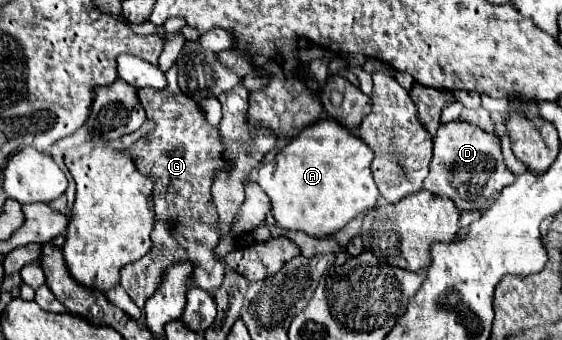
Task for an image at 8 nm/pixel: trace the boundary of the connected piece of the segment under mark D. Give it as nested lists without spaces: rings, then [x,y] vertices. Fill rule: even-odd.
[[[464,121],[442,125],[434,137],[434,157],[430,163],[430,173],[424,181],[424,189],[434,195],[450,197],[462,211],[476,209],[482,205],[482,177],[488,177],[484,185],[486,195],[498,193],[506,185],[510,185],[510,181],[514,181],[512,171],[504,163],[500,139]]]

